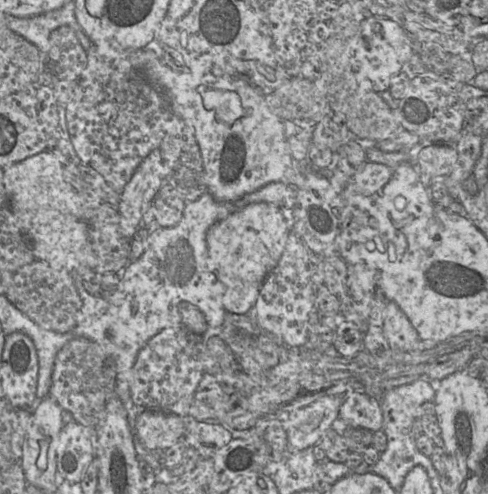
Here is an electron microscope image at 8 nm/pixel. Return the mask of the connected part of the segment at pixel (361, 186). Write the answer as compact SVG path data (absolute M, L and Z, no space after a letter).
M367 160L355 173L350 183L355 193L371 196L391 179L393 168Z

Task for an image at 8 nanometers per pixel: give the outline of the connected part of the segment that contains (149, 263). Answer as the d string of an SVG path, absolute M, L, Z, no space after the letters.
M273 182L233 202L219 202L209 192L204 193L196 201L187 202L183 216L176 226L169 228L159 227L148 235L144 253L139 259L128 263L118 287L108 297L94 297L88 293L83 286L81 277L73 273L74 284L82 300L82 307L78 322L69 333L94 341L103 350L105 356L114 363L116 370L115 395L121 400L127 412L134 448L138 458L144 460L153 469L156 477L160 477L160 471L163 466L156 460L152 450L147 449L140 442L135 427L138 415L144 411L144 408L138 407L133 403L130 395L129 375L135 364L136 357L145 344L162 330L182 327L181 316L178 310L178 305L182 301L191 303L203 313L211 332L220 330L228 312L222 304L224 286L219 282L214 273L210 271L206 240L207 232L216 222L251 203L266 202L280 208L284 197L288 194L289 187L289 185L282 182Z

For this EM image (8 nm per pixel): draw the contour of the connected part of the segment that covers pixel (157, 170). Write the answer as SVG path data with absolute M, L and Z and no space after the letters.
M160 148L153 150L139 165L120 195L118 212L121 229L130 241L143 226L142 218L165 182Z

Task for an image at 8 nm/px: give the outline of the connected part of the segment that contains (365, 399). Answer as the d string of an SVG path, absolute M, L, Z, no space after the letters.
M364 391L349 393L340 406L339 419L350 427L362 427L372 432L381 430L383 412L380 398Z

